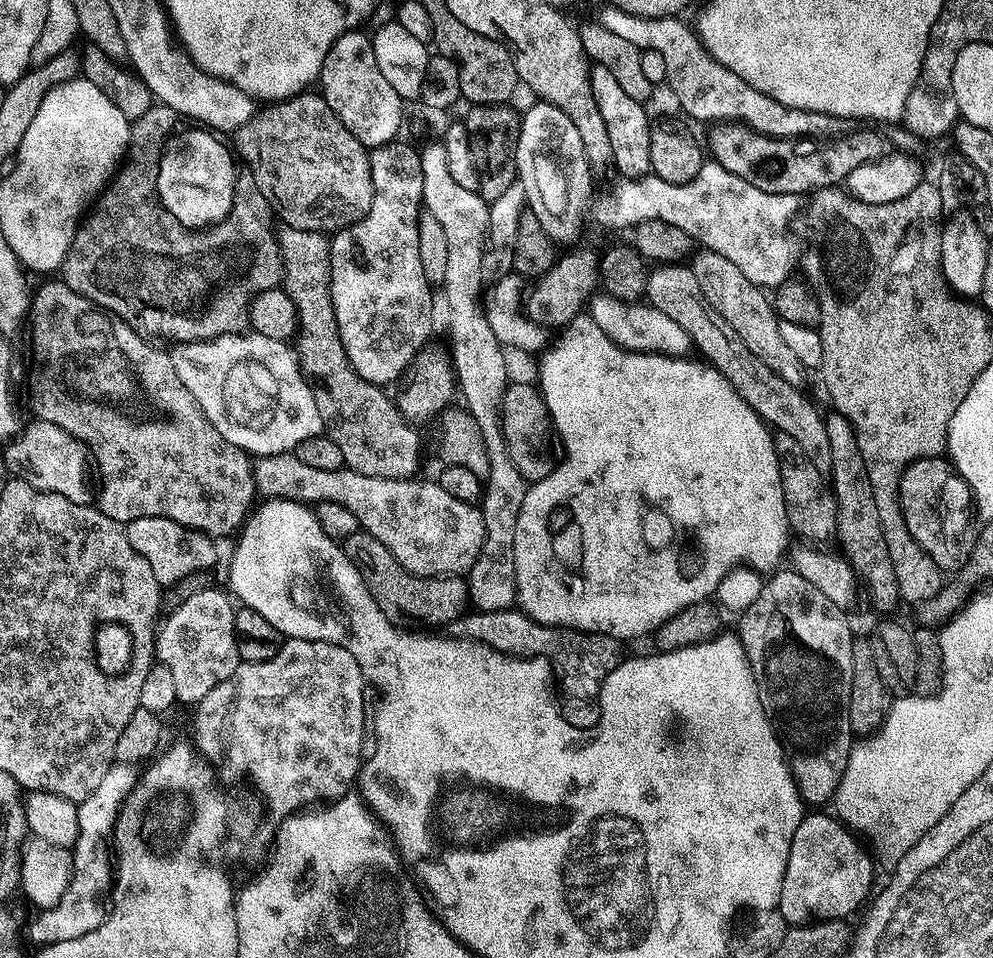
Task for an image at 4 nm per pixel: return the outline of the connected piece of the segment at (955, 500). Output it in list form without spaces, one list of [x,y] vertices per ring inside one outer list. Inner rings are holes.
[[[926,456],[923,460],[912,461],[901,474],[900,504],[906,526],[922,550],[928,552],[941,570],[959,569],[960,544],[956,535],[960,528],[956,524],[964,524],[974,516],[974,501],[968,484],[951,463],[940,456]]]

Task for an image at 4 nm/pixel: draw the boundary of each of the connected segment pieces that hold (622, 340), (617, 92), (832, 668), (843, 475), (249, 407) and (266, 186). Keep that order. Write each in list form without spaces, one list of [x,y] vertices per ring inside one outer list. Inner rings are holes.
[[[607,294],[593,295],[586,304],[587,315],[592,317],[601,330],[620,348],[631,352],[656,352],[659,356],[688,356],[693,351],[692,340],[678,326],[678,322],[666,318],[662,310],[647,302],[627,304]]]
[[[601,64],[591,65],[590,79],[594,90],[594,102],[598,102],[598,114],[602,114],[602,122],[606,124],[606,138],[610,138],[610,154],[614,168],[620,171],[621,177],[629,180],[638,180],[641,176],[649,175],[652,171],[650,166],[652,124],[650,119],[648,120],[647,110],[644,109],[647,107],[641,101],[630,98],[630,94],[626,94],[626,90],[618,86],[614,74],[610,74],[610,70],[606,70]]]
[[[782,568],[763,583],[758,598],[738,618],[738,635],[756,679],[758,698],[773,728],[796,751],[790,767],[808,806],[824,806],[820,804],[835,797],[854,743],[848,720],[854,635],[846,615],[795,569]]]
[[[832,410],[824,416],[826,438],[830,438],[830,454],[832,455],[832,470],[830,487],[836,497],[836,535],[840,540],[839,551],[845,560],[852,565],[859,583],[868,591],[868,600],[882,614],[888,614],[896,603],[901,603],[898,582],[895,581],[894,568],[890,555],[883,541],[881,523],[878,522],[877,509],[870,494],[870,484],[867,480],[866,466],[862,454],[858,450],[858,442],[848,419],[841,412]]]
[[[255,330],[227,332],[212,340],[194,340],[190,344],[177,343],[171,349],[170,359],[182,386],[194,394],[194,402],[206,414],[206,418],[240,452],[252,458],[291,453],[306,438],[314,438],[324,432],[324,423],[318,414],[312,393],[313,385],[306,379],[297,353],[288,349],[283,340],[266,338]]]
[[[305,90],[288,100],[269,103],[257,110],[250,122],[236,129],[234,139],[235,155],[242,164],[244,159],[245,166],[252,171],[252,180],[256,183],[255,191],[259,199],[265,205],[272,204],[274,211],[281,211],[280,216],[287,227],[301,228],[303,232],[327,229],[329,233],[335,234],[342,228],[357,224],[370,210],[374,186],[370,174],[369,149],[358,142],[358,138],[354,138],[354,134],[350,134],[346,126],[342,126],[338,114],[330,110],[323,95]]]

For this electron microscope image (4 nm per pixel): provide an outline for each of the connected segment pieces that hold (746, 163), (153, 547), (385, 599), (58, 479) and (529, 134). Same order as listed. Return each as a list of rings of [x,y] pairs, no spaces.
[[[716,123],[720,124],[714,125],[708,132],[708,144],[706,140],[711,159],[730,170],[730,174],[738,174],[738,178],[750,182],[750,186],[779,196],[792,196],[796,192],[811,194],[818,188],[843,185],[849,174],[858,170],[858,166],[872,164],[886,152],[886,144],[884,148],[876,132],[853,130],[850,134],[823,142],[815,138],[779,140],[773,136],[763,136],[747,124]]]
[[[143,516],[134,518],[126,526],[130,546],[145,558],[144,566],[154,570],[154,578],[162,586],[175,586],[196,572],[212,570],[216,564],[216,548],[213,537],[205,532],[182,526],[168,518]]]
[[[363,530],[347,536],[342,541],[342,550],[348,561],[356,567],[358,574],[362,574],[362,582],[366,582],[366,590],[372,595],[374,602],[386,613],[397,612],[400,616],[409,616],[424,624],[448,626],[465,611],[466,584],[459,575],[416,576],[407,572],[388,553],[382,542]]]
[[[33,419],[31,423],[25,423],[19,433],[7,441],[4,464],[12,471],[9,473],[43,492],[62,494],[62,498],[70,498],[75,504],[89,503],[94,496],[94,484],[88,481],[90,456],[84,445],[66,434],[66,430],[54,426],[54,422]]]
[[[541,100],[524,110],[515,148],[515,164],[525,205],[538,218],[549,240],[559,244],[572,239],[579,232],[592,200],[593,173],[578,130],[570,118],[553,104]]]

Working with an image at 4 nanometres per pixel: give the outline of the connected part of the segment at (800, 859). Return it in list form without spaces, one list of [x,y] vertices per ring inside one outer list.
[[[820,810],[813,812],[816,812],[813,816],[803,817],[798,830],[794,830],[782,878],[778,909],[788,926],[848,918],[873,891],[872,860],[867,850],[835,815],[823,816]]]

